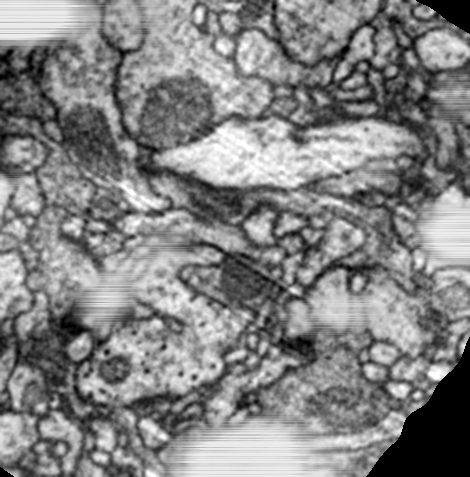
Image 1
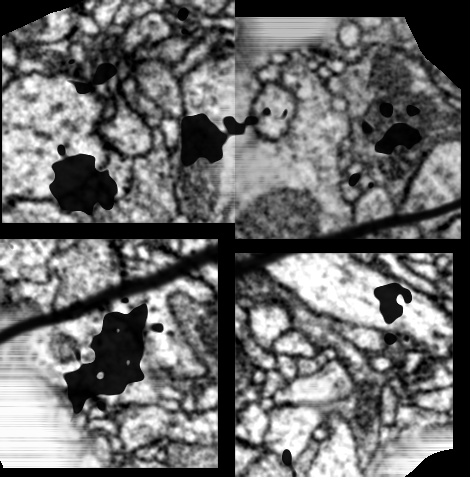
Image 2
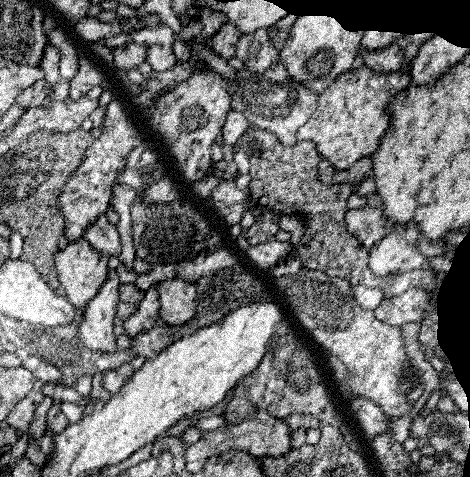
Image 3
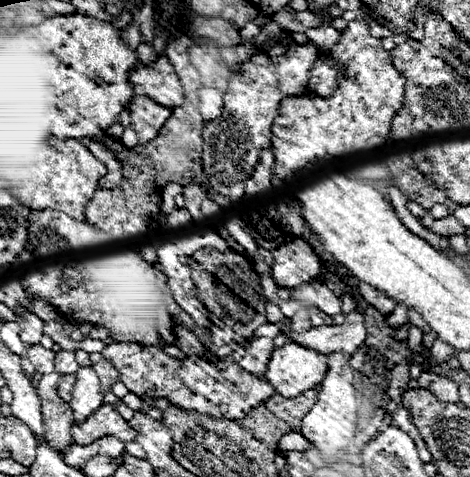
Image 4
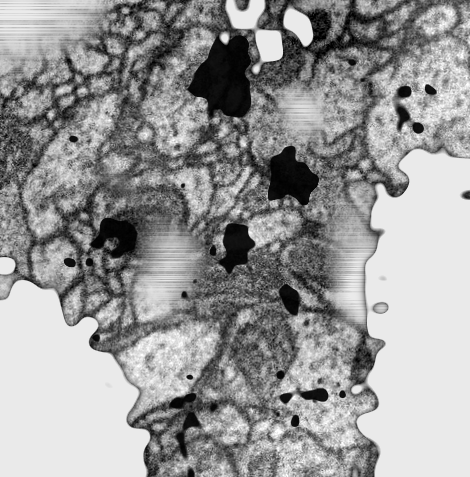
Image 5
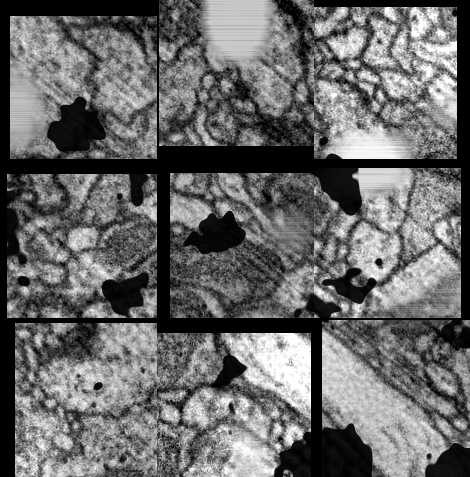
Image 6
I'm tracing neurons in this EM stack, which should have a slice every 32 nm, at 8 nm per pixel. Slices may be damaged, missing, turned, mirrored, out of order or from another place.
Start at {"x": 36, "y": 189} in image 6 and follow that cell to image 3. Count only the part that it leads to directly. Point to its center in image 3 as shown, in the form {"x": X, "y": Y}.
{"x": 395, "y": 254}

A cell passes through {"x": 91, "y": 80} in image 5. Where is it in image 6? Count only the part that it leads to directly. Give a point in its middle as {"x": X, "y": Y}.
{"x": 333, "y": 69}

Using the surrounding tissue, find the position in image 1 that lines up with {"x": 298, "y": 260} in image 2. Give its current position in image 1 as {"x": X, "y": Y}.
{"x": 256, "y": 156}

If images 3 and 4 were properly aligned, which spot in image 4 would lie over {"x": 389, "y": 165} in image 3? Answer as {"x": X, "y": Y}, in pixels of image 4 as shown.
{"x": 87, "y": 121}

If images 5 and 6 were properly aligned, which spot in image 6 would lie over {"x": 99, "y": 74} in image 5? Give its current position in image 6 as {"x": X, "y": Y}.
{"x": 335, "y": 57}

